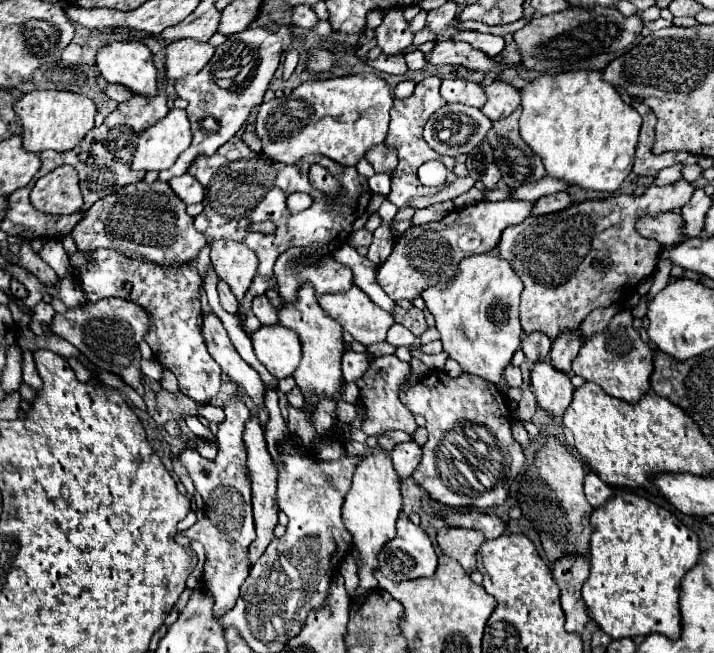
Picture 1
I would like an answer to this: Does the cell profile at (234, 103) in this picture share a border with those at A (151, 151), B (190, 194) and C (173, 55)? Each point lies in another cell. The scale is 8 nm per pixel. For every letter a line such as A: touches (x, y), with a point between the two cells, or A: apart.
A: touches (188, 147)
B: touches (176, 176)
C: touches (198, 71)

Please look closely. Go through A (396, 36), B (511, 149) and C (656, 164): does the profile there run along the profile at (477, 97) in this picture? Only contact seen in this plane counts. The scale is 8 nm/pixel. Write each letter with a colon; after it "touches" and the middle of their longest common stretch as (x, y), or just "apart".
A: apart
B: apart
C: apart

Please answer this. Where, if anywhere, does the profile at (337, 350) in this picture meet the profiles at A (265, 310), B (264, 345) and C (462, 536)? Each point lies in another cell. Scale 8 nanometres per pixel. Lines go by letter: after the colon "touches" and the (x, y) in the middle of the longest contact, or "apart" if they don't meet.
A: touches (278, 316)
B: touches (299, 343)
C: apart

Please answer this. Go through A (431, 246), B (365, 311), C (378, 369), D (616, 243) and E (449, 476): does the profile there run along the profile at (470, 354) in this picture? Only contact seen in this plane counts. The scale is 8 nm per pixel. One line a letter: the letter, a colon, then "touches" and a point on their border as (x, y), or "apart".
A: touches (457, 270)
B: apart
C: apart
D: touches (508, 262)
E: touches (480, 377)

